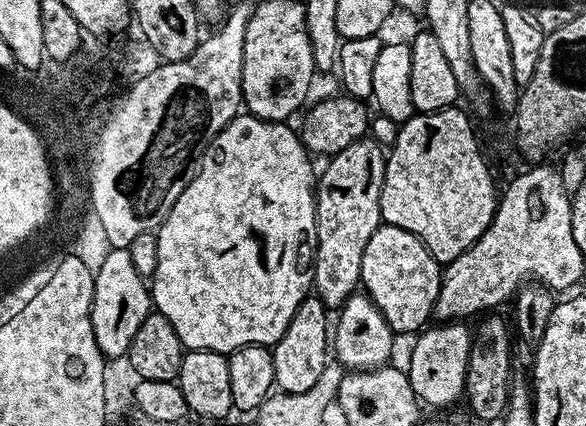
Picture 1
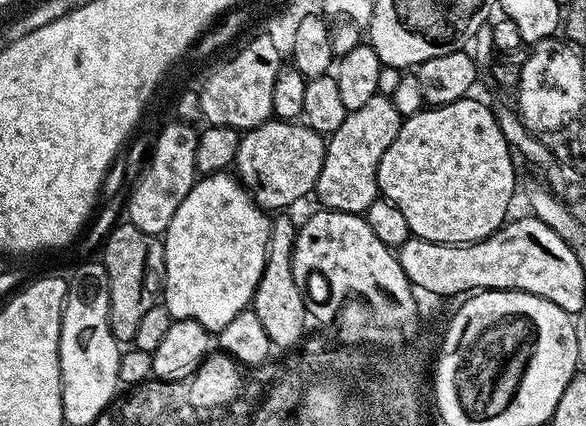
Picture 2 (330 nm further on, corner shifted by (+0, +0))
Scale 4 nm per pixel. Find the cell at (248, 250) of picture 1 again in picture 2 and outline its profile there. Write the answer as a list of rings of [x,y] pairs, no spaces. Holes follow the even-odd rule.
[[[221,171],[197,179],[196,183],[192,185],[190,194],[186,194],[182,206],[178,206],[174,218],[170,218],[170,226],[162,234],[164,242],[164,287],[162,289],[162,303],[164,307],[168,309],[168,313],[178,320],[193,320],[194,322],[198,322],[202,327],[207,328],[209,333],[219,334],[222,330],[222,326],[226,326],[226,322],[238,318],[238,314],[245,311],[245,309],[251,305],[254,294],[256,293],[256,287],[262,278],[264,267],[266,266],[266,258],[268,257],[268,235],[271,229],[269,213],[261,210],[258,205],[252,201],[244,185],[240,183],[235,175],[229,174],[227,171]]]

